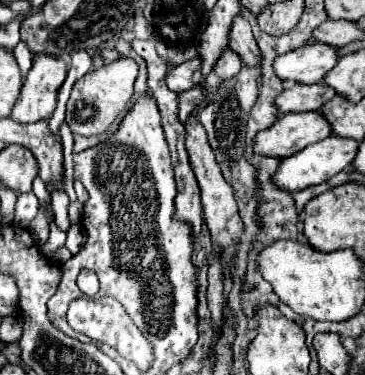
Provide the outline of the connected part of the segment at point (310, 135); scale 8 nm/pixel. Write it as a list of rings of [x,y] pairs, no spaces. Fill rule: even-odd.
[[[319,111],[279,115],[271,129],[255,137],[255,151],[271,157],[289,157],[331,135],[331,125]]]

